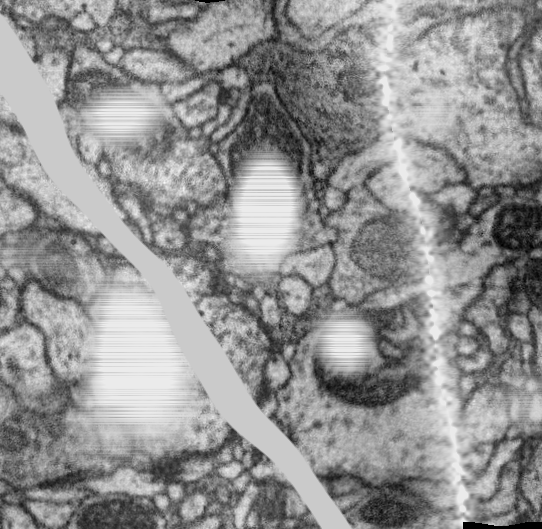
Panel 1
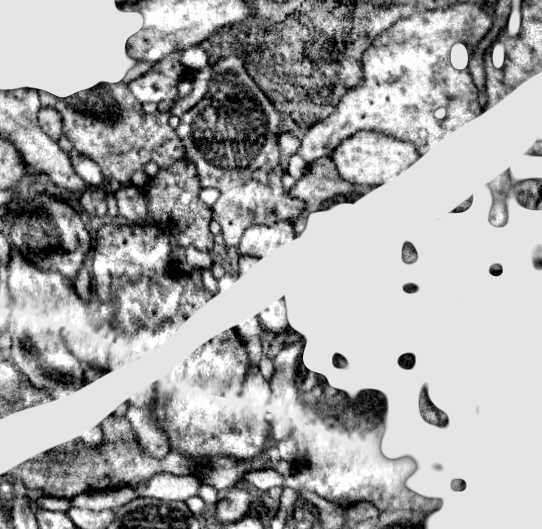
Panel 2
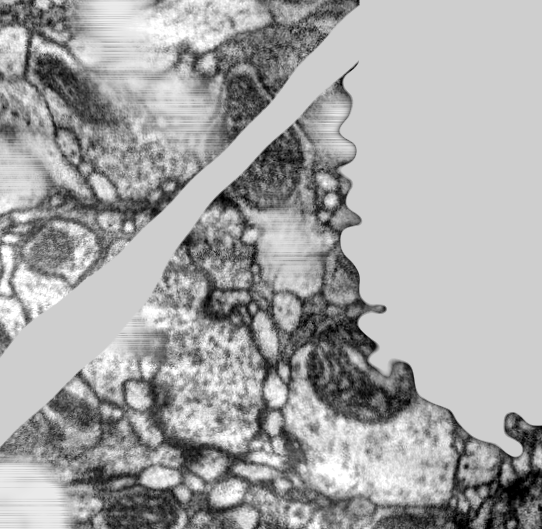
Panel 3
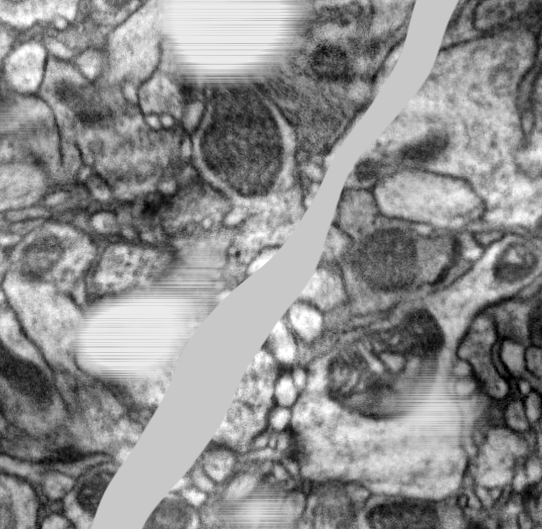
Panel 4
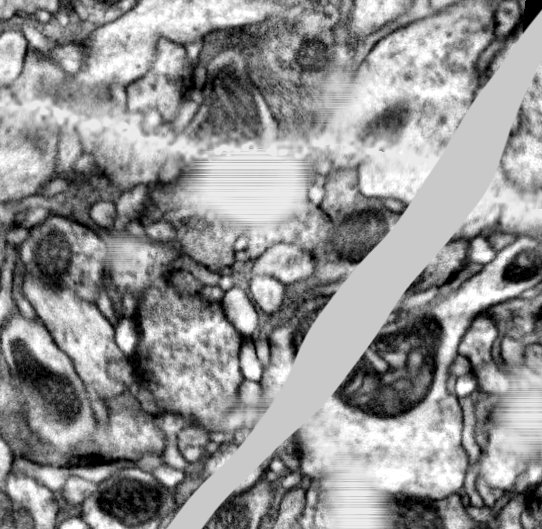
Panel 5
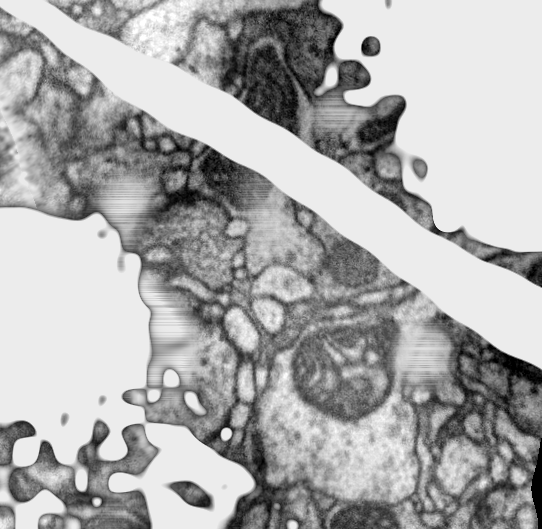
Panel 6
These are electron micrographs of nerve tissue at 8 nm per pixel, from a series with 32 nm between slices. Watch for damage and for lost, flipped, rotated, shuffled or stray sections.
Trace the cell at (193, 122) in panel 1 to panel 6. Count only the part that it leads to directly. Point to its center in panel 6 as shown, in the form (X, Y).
(212, 59)

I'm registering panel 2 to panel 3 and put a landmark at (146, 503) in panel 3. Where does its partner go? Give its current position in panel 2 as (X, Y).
(159, 514)

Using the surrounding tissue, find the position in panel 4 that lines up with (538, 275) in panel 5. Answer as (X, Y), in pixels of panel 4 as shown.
(530, 273)

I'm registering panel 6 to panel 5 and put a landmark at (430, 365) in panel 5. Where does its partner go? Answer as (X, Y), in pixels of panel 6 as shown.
(388, 368)

